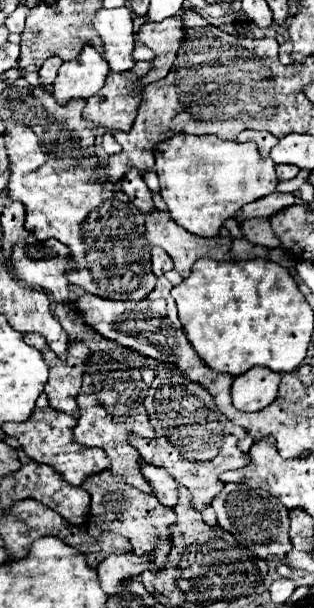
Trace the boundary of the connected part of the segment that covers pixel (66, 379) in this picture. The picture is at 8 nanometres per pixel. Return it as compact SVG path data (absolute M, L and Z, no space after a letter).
M26 333L24 341L30 347L36 347L50 367L50 377L46 383L46 395L48 395L50 407L56 411L64 411L68 415L80 417L76 395L80 393L80 387L82 387L82 375L86 373L84 365L88 363L90 349L84 343L70 343L68 359L60 361L56 353L52 353L44 337L40 337L38 333Z

